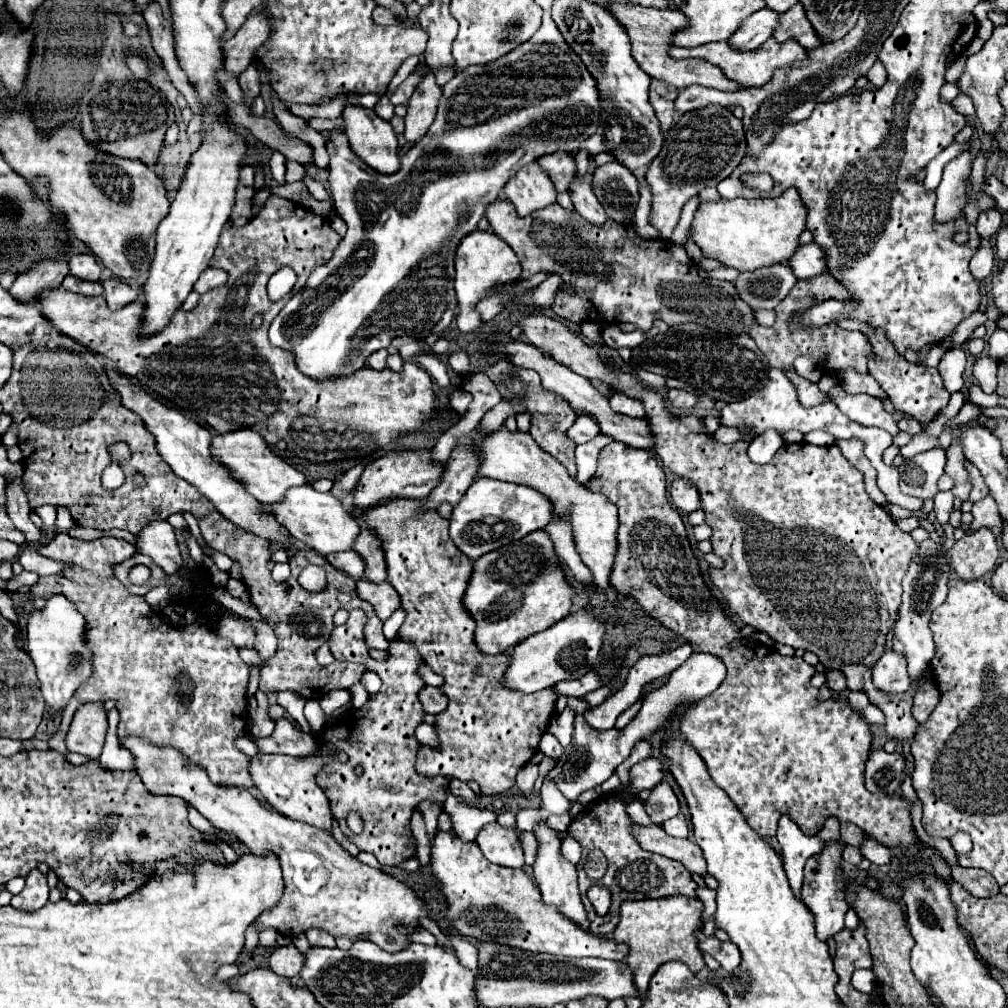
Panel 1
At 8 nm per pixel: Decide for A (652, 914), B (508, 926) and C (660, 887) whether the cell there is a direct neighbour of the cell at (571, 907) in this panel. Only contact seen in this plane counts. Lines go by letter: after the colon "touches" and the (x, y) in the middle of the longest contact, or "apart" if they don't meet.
A: apart
B: touches (555, 905)
C: touches (577, 885)

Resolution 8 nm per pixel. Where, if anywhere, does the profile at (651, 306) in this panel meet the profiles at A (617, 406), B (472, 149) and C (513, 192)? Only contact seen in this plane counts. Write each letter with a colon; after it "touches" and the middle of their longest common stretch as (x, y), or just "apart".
A: apart
B: touches (491, 204)
C: touches (529, 213)

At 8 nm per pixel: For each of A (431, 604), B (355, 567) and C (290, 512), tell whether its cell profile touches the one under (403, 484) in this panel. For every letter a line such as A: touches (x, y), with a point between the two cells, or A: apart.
A: touches (388, 500)
B: apart
C: touches (353, 515)

